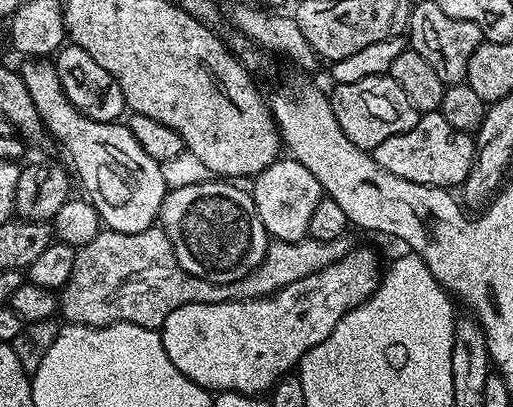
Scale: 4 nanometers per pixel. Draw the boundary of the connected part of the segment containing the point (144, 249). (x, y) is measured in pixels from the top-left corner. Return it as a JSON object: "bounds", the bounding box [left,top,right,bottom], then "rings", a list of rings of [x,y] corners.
{"bounds":[57,225,352,329],"rings":[[[153,225],[141,233],[121,233],[110,229],[100,230],[89,245],[78,248],[73,261],[73,271],[69,273],[67,284],[57,295],[57,307],[63,311],[67,323],[80,323],[86,327],[107,327],[110,323],[132,323],[152,329],[162,328],[165,317],[173,313],[181,305],[194,303],[224,303],[230,299],[247,297],[266,297],[274,295],[285,285],[293,285],[293,281],[301,281],[301,277],[309,277],[313,273],[323,271],[329,265],[336,263],[347,252],[352,250],[350,238],[334,239],[333,241],[317,241],[310,237],[298,239],[295,243],[268,242],[267,258],[262,265],[252,271],[246,279],[239,283],[210,283],[208,279],[199,279],[191,275],[181,265],[175,256],[173,245],[164,233],[162,226]]]}

